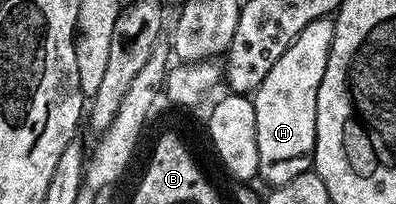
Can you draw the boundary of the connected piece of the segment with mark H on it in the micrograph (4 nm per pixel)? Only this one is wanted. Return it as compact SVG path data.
M327 16L320 20L312 20L296 40L272 64L268 76L264 76L262 83L252 95L256 108L256 148L260 152L258 178L266 181L267 187L288 184L300 172L311 169L314 164L314 145L316 144L316 96L320 92L320 80L324 80L324 68L328 68L328 56L334 39L334 18Z

